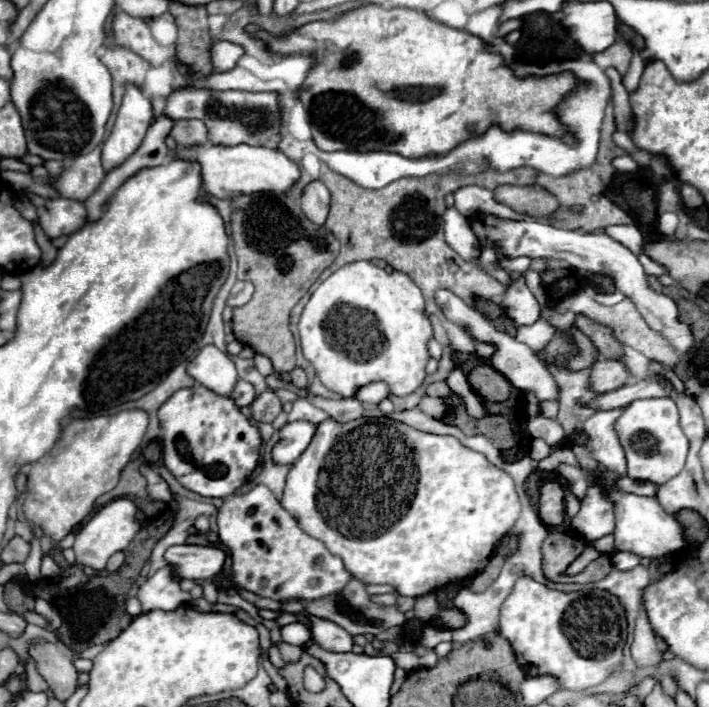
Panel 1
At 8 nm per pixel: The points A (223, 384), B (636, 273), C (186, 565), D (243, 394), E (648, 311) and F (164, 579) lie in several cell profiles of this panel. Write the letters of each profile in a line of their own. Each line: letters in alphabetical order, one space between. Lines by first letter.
A
B E
C
D
F

